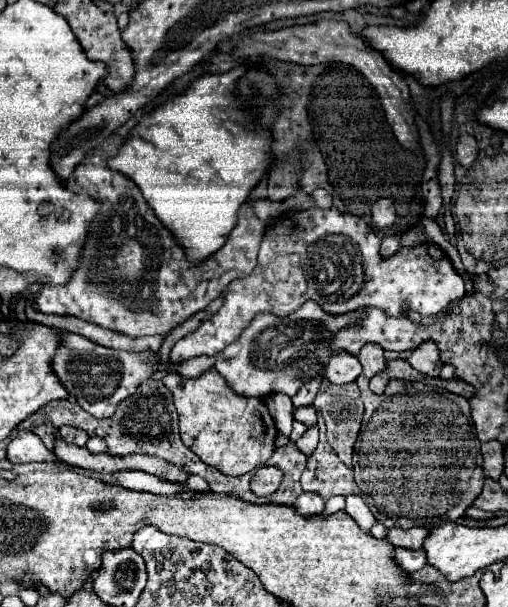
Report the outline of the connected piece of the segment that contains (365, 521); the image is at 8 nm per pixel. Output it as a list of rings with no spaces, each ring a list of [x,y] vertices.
[[[359,495],[347,497],[347,505],[345,505],[343,511],[345,511],[363,531],[369,531],[369,529],[373,527],[373,523],[377,523],[375,517],[373,517],[373,513],[369,511],[367,503],[365,503]]]

